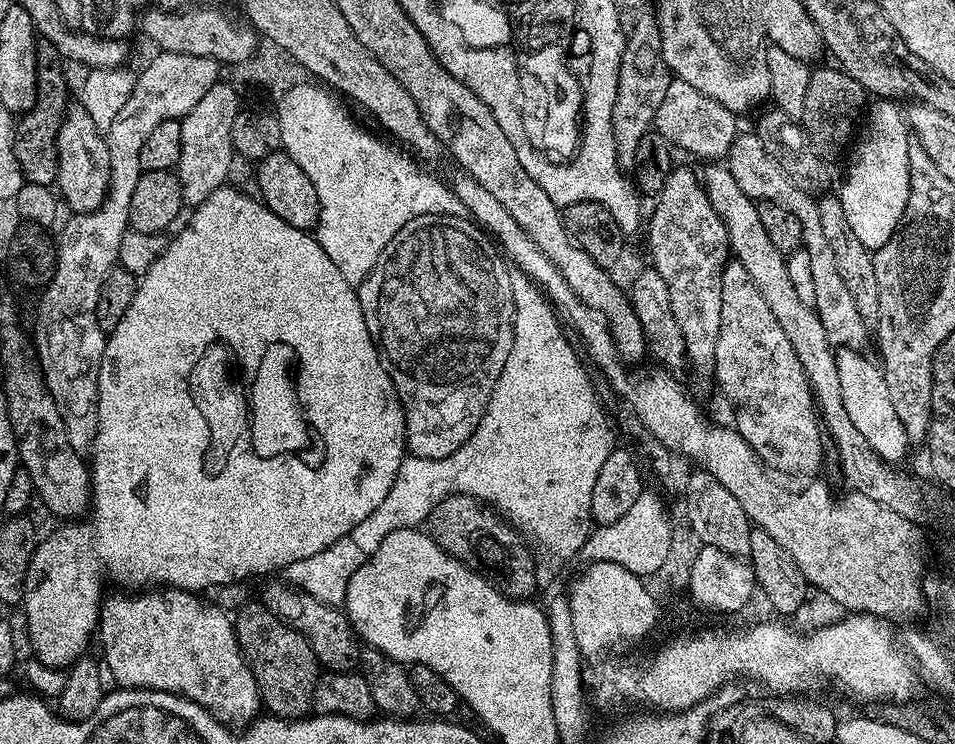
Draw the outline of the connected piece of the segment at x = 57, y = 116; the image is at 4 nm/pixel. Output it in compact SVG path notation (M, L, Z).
M40 38L36 41L36 77L38 94L34 106L19 117L12 137L12 149L25 181L29 184L56 183L58 170L58 130L64 117L64 109L70 103L68 80L64 77L65 61L59 50L50 41Z

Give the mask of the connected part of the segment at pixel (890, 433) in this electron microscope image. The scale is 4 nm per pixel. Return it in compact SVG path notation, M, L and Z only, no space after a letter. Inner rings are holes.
M844 346L836 352L838 366L838 382L842 386L842 406L846 406L846 414L855 428L862 433L862 438L870 442L870 446L885 462L896 462L908 452L910 441L906 430L902 430L902 422L898 422L898 414L890 403L890 390L886 386L883 367L871 364L866 357L852 346Z

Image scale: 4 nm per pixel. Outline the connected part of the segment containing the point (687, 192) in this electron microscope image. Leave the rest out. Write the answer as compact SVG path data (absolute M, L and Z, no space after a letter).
M680 166L673 167L670 178L666 178L666 186L660 191L660 195L655 197L646 230L647 226L648 248L652 251L650 264L658 270L658 274L662 274L662 279L666 281L670 290L670 310L674 310L674 322L678 322L678 330L682 330L687 363L696 367L698 375L711 377L716 367L718 330L722 320L722 274L725 264L730 260L728 227L712 209L710 198L704 192L701 177Z

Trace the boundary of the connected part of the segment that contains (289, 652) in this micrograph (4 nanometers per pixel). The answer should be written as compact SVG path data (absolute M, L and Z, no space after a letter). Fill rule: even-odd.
M248 606L235 617L236 637L240 648L244 651L244 659L252 665L252 673L260 687L260 698L265 709L268 708L273 717L281 720L299 720L307 717L313 711L316 699L316 686L322 679L322 665L316 660L314 650L310 650L310 642L298 630L291 628L284 620L279 620L276 615L263 606L252 608Z

